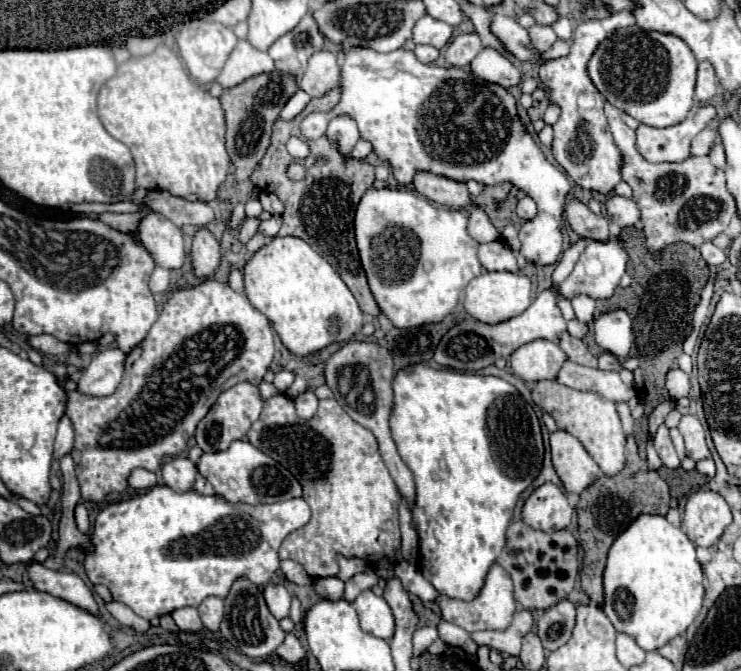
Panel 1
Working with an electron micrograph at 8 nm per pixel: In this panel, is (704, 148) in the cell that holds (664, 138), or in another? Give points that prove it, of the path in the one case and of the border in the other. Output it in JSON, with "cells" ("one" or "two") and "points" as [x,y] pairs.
{"cells":"two","points":[[692,156],[691,150],[694,137],[706,127],[714,125]]}

